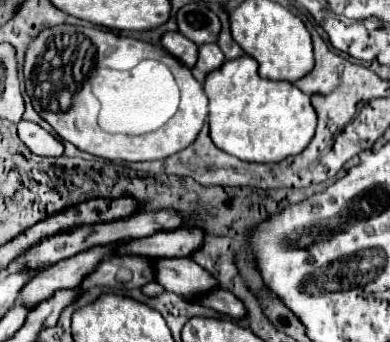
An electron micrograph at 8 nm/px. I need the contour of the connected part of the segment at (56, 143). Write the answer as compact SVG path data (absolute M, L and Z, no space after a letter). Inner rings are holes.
M20 121L18 123L18 137L36 155L58 157L64 151L60 139L52 137L46 129L42 129L40 125L30 123L30 121Z

